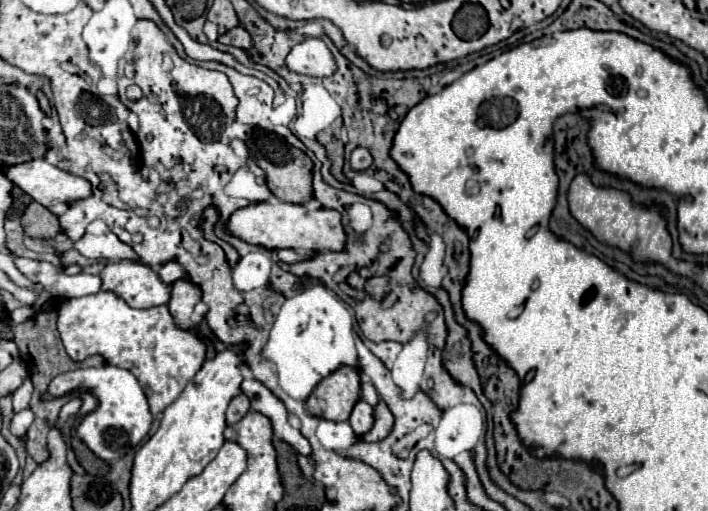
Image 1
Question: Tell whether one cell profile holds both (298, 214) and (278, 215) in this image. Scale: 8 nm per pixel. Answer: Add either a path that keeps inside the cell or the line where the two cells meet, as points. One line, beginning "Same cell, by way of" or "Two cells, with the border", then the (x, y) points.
Same cell, by way of (287, 210)

